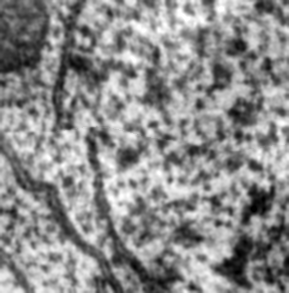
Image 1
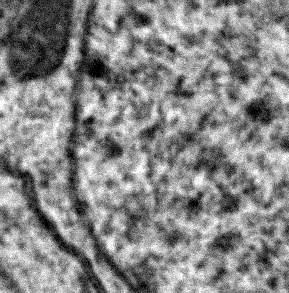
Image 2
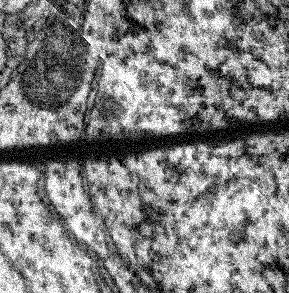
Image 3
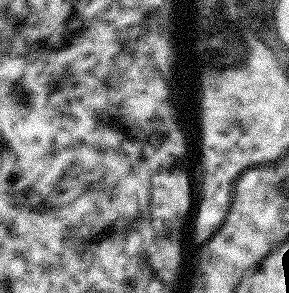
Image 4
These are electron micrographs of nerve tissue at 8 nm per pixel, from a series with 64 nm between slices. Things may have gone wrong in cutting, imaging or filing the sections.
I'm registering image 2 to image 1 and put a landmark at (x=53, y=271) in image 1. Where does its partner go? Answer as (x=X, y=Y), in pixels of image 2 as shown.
(x=39, y=272)

